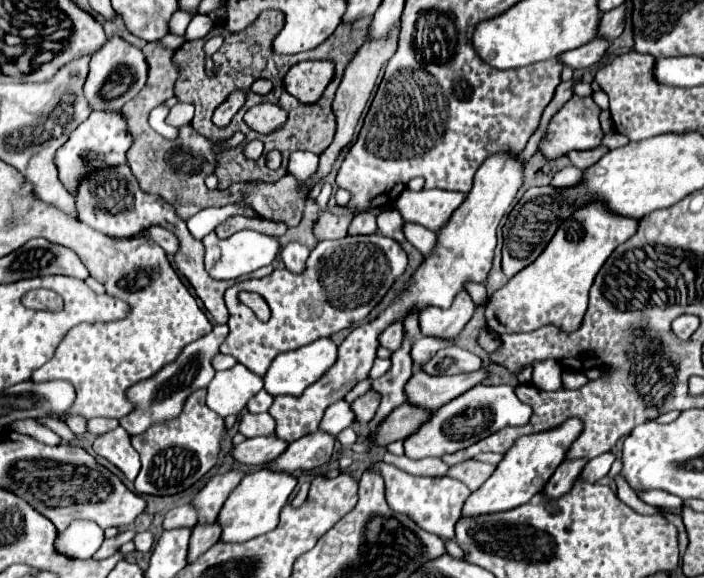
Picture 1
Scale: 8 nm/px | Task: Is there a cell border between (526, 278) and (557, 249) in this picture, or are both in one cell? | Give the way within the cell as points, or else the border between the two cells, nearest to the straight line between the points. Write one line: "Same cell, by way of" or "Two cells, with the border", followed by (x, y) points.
Same cell, by way of (543, 265)

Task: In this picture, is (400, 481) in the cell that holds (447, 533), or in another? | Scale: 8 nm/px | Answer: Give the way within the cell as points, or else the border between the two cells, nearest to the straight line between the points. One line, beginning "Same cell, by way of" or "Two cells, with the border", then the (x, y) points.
Same cell, by way of (437, 519)

